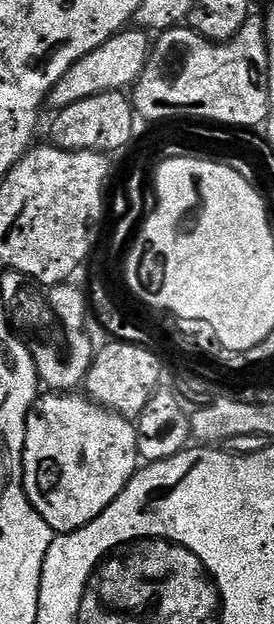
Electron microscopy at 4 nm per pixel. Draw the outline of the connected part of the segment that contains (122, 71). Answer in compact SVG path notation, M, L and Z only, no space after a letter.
M125 28L106 40L106 44L94 48L94 52L82 56L82 60L78 60L78 64L74 64L70 72L66 72L66 76L62 76L62 80L58 80L58 84L52 89L51 105L56 105L55 109L62 111L70 104L78 104L78 100L109 94L112 90L124 92L135 86L148 63L150 38L148 42L147 37L149 35L143 29Z

